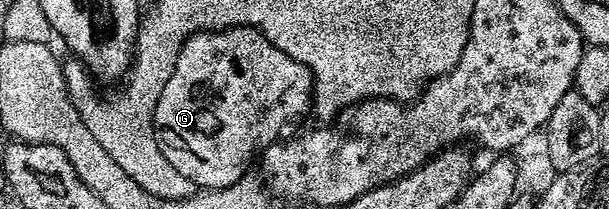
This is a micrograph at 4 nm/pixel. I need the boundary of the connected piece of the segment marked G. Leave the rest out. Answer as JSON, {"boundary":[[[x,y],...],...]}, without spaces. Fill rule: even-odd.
{"boundary":[[[239,26],[236,28],[222,28],[219,30],[209,30],[206,32],[193,32],[191,36],[185,40],[180,48],[180,53],[176,59],[174,70],[170,74],[170,78],[166,82],[166,86],[162,86],[162,94],[158,98],[158,102],[154,106],[154,118],[152,119],[152,131],[156,137],[156,145],[162,150],[162,154],[169,163],[173,173],[177,172],[184,180],[189,180],[195,187],[200,190],[215,190],[217,188],[230,187],[245,179],[244,171],[248,168],[248,163],[257,155],[258,149],[263,150],[269,144],[275,144],[281,139],[284,127],[291,120],[296,120],[303,114],[307,108],[311,109],[312,103],[312,72],[302,62],[298,62],[290,54],[283,52],[278,46],[271,44],[264,34],[256,28],[247,26]]]}

